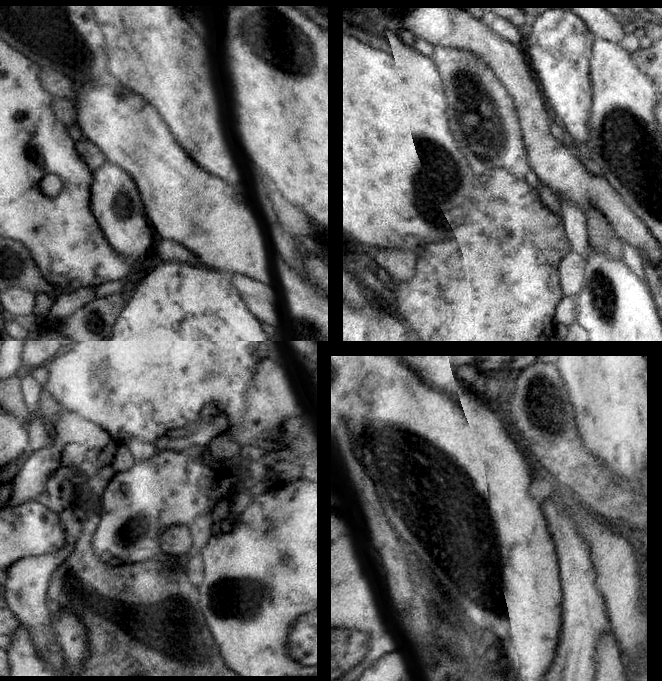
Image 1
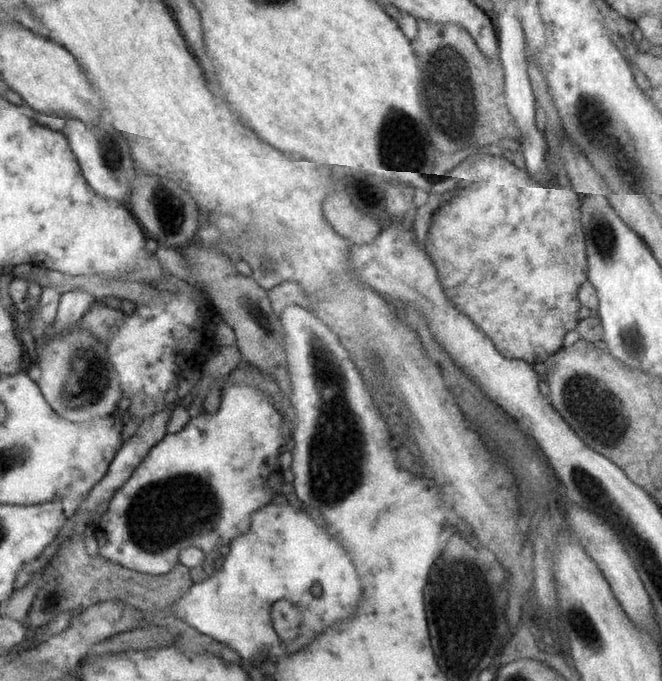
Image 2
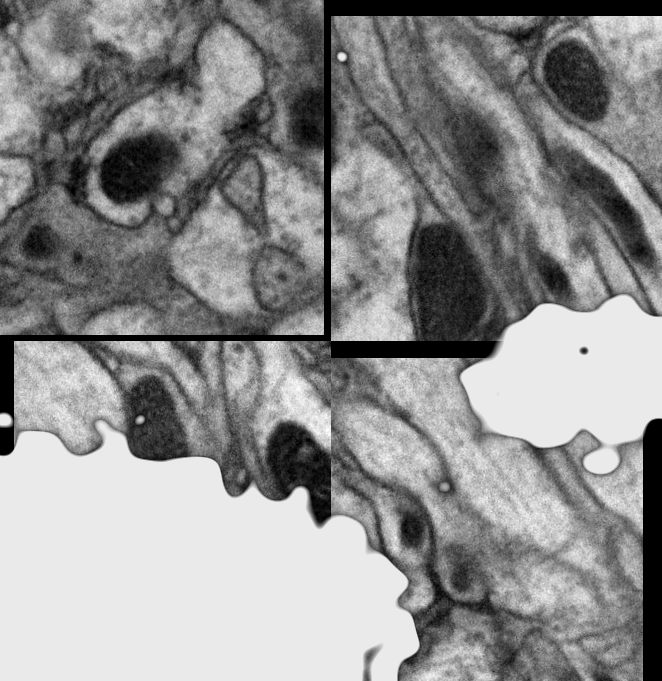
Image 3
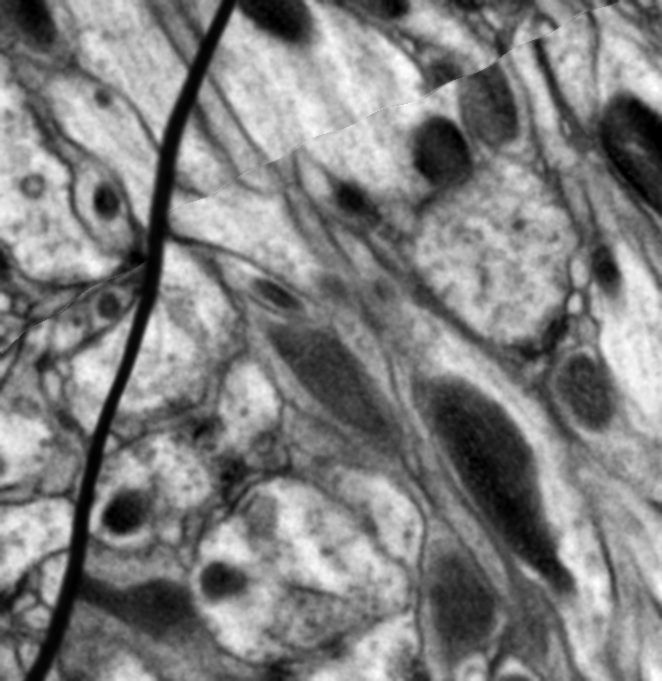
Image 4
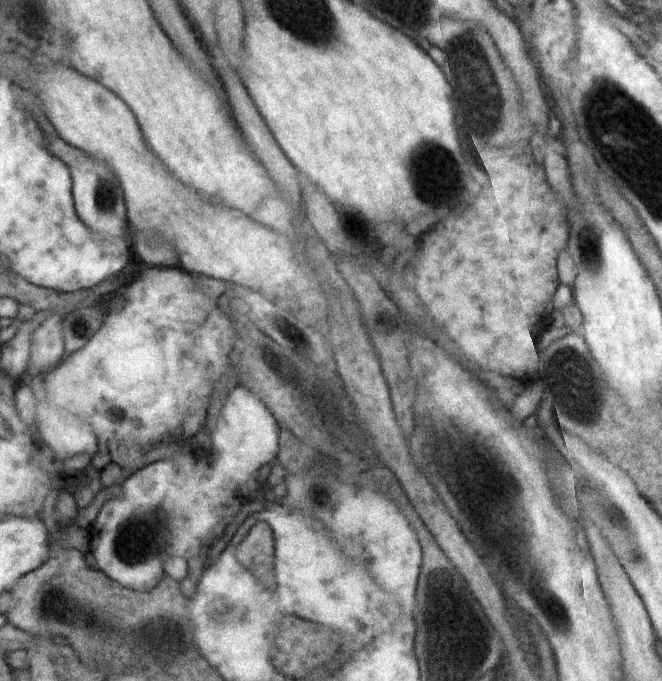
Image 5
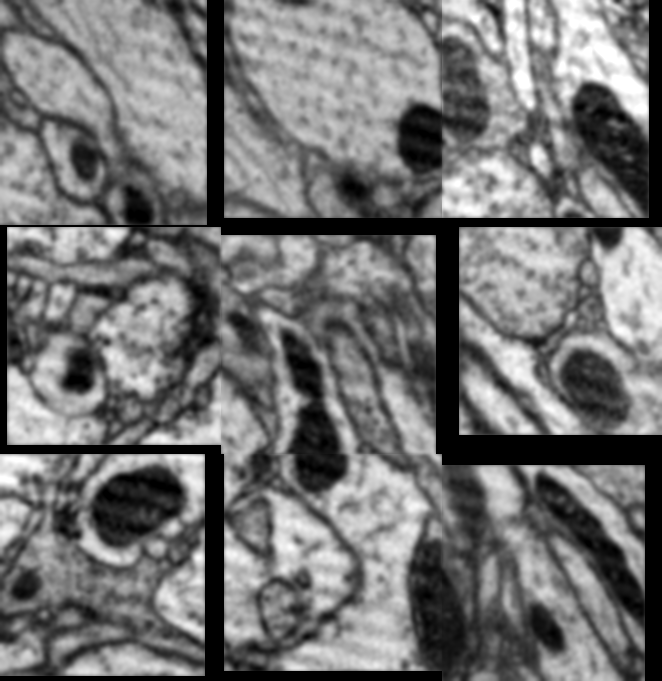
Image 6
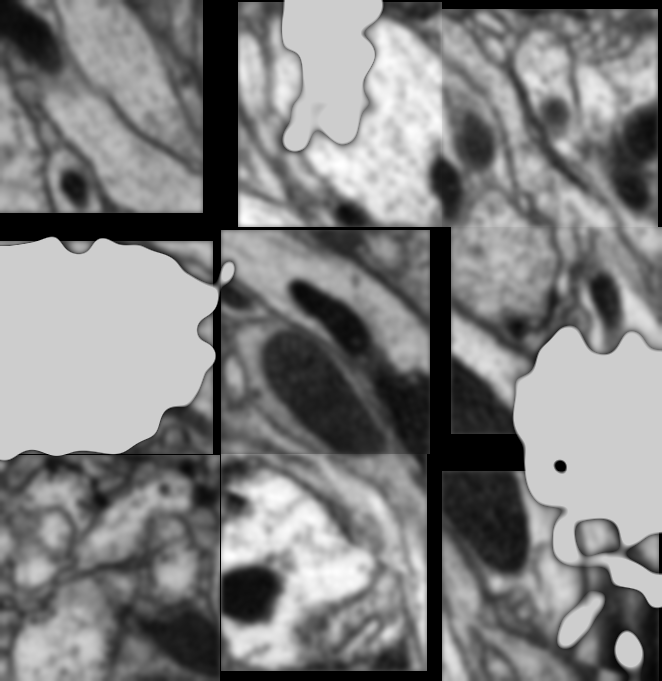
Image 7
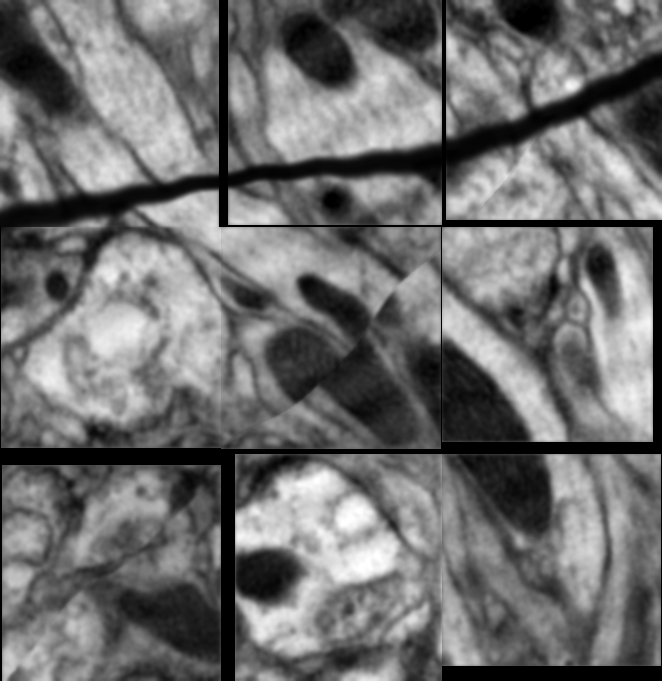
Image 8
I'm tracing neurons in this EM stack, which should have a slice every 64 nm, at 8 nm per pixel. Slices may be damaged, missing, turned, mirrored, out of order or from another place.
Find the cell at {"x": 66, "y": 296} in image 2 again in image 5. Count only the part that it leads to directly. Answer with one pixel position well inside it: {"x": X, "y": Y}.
{"x": 48, "y": 348}

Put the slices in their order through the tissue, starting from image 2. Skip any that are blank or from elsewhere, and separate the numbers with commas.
2, 6, 3, 5, 4, 1, 8, 7

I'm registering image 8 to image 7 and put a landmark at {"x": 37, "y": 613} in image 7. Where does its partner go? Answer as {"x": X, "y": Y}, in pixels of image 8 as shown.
{"x": 15, "y": 619}

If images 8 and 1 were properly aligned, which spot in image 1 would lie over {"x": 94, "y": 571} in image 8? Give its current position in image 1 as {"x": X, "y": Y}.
{"x": 113, "y": 563}

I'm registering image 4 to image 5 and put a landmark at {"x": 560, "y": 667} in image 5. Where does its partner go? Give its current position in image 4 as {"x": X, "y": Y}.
{"x": 567, "y": 639}

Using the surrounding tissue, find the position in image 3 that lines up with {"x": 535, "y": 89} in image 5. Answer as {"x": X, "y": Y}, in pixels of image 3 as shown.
{"x": 221, "y": 437}

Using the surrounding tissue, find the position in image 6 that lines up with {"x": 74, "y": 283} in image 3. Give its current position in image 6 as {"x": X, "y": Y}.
{"x": 66, "y": 624}

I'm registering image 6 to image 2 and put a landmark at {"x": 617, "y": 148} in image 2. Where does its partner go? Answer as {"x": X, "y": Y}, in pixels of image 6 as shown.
{"x": 621, "y": 141}

